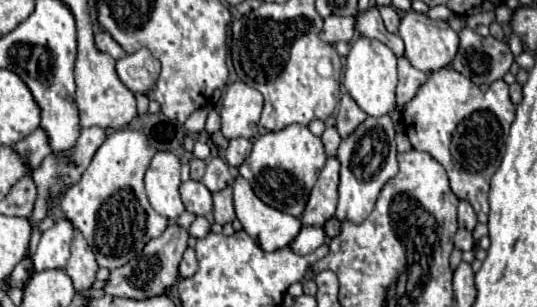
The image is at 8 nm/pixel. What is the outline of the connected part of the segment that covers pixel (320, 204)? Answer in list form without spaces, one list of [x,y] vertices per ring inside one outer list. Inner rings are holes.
[[[328,158],[310,192],[306,210],[300,218],[304,226],[324,226],[324,222],[334,216],[338,202],[338,172],[340,162],[336,158]]]

